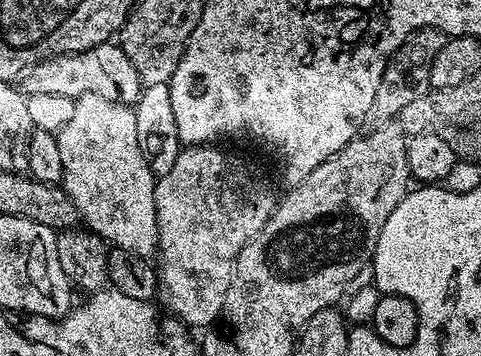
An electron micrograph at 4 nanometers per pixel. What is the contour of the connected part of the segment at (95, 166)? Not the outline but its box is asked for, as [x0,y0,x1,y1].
[57,94,159,258]

